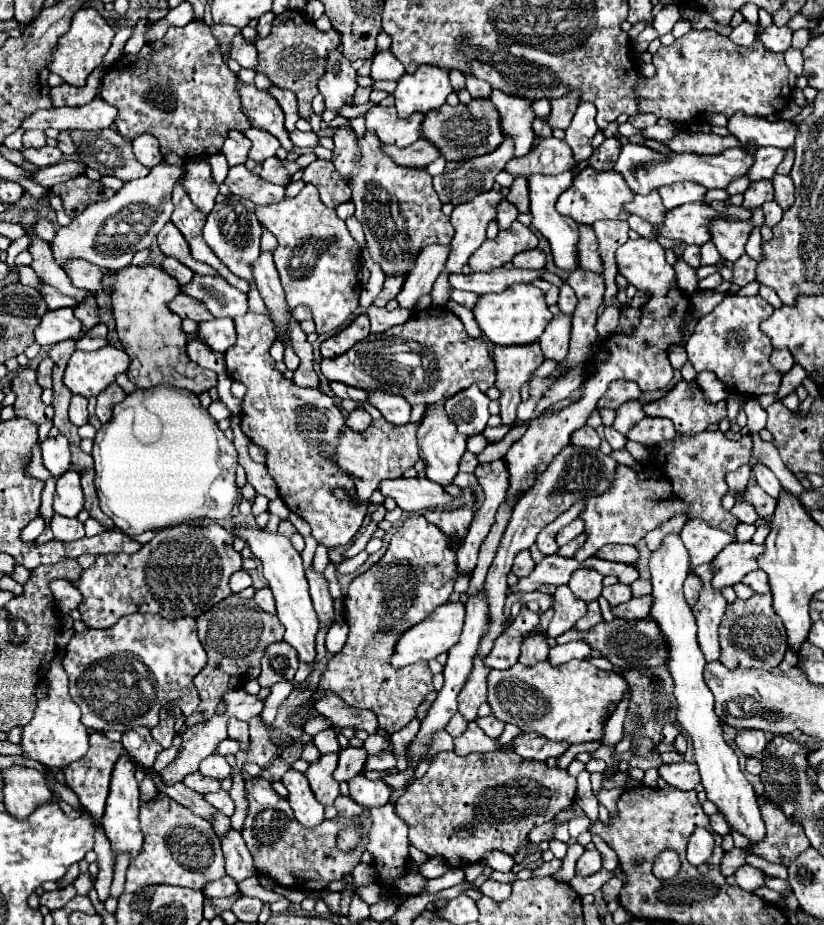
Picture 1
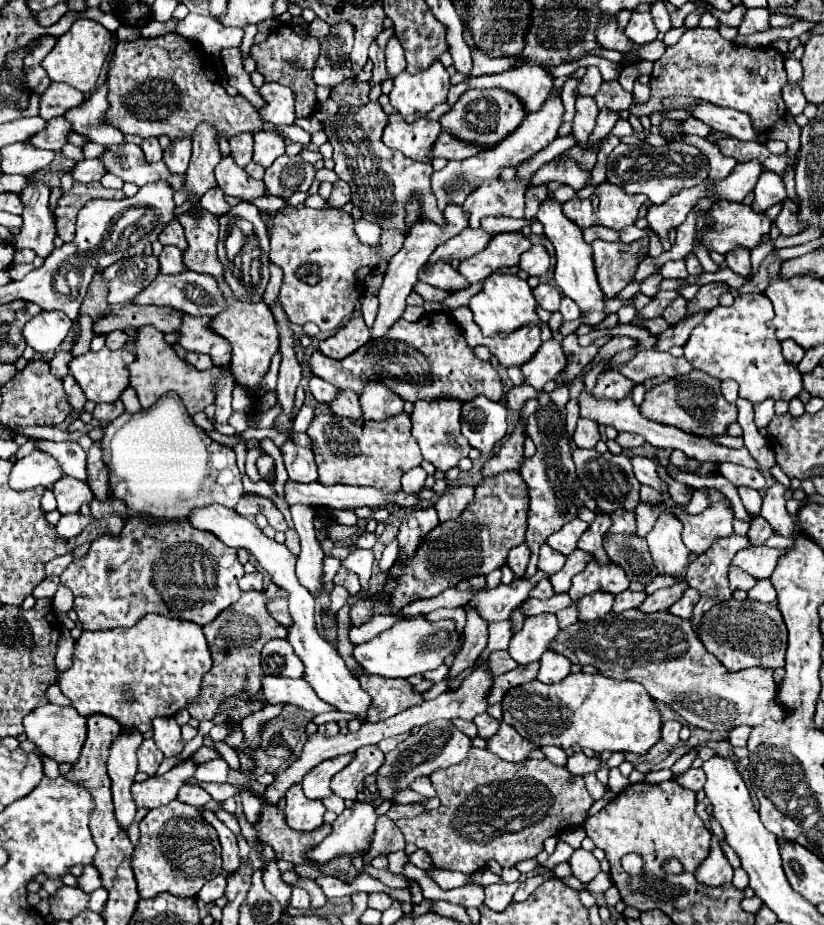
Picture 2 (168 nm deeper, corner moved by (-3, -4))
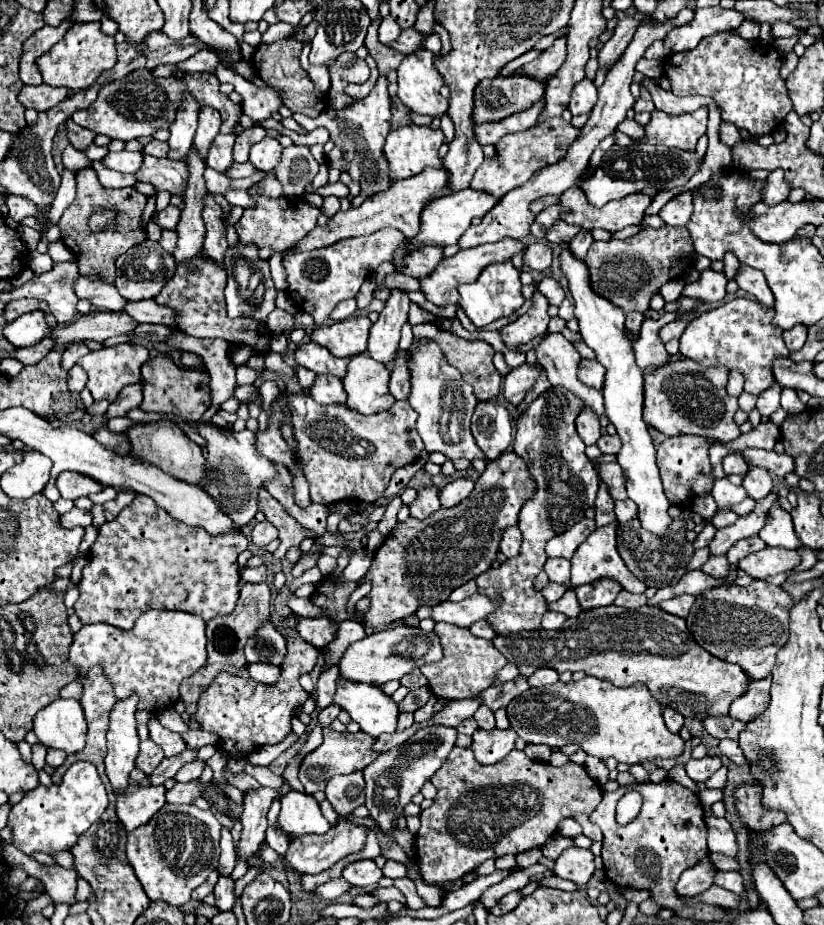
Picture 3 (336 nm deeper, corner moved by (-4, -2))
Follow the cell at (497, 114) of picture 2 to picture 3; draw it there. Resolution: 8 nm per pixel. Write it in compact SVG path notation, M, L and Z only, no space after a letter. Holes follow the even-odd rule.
M494 77L480 81L474 93L472 121L492 123L502 121L514 113L520 113L540 101L544 95L544 83L530 77Z

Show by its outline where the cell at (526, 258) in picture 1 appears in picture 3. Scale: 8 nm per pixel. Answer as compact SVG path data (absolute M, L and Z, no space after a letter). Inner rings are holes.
M532 243L524 251L524 265L536 271L548 269L552 263L552 249L546 243Z

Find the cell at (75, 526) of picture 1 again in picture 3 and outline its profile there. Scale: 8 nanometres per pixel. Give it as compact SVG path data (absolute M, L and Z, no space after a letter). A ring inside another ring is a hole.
M74 507L72 511L64 513L64 515L60 517L60 521L62 521L62 525L68 527L68 529L72 529L72 527L90 527L90 525L92 525L92 513Z

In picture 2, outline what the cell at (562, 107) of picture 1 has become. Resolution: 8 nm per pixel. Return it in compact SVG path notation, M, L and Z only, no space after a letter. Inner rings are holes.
M589 67L589 69L587 69L587 73L583 75L581 83L579 83L577 93L579 93L579 95L595 95L595 93L599 91L601 83L603 83L601 71L599 71L597 67Z

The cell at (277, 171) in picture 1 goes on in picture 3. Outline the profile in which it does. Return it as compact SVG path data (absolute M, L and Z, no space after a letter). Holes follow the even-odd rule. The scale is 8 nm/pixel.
M292 145L282 151L280 165L274 169L276 179L284 187L284 195L288 197L300 197L304 195L306 185L312 183L312 179L318 173L318 163L312 157L308 147Z

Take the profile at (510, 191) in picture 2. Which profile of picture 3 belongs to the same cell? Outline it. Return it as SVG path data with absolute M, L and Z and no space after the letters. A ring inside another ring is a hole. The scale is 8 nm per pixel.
M552 117L542 125L534 125L528 131L504 135L504 139L498 141L498 157L496 159L484 159L484 163L478 167L470 187L476 191L484 191L494 197L504 197L514 187L526 183L536 169L542 169L550 163L556 163L568 149L568 145L578 137L578 129L574 129L568 121L562 117Z

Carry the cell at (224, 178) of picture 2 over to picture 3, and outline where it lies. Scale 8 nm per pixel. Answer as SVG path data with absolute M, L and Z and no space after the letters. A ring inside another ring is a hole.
M220 133L214 139L212 147L210 147L210 153L206 157L206 165L212 167L218 173L226 173L232 167L232 163L234 163L234 159L232 159L234 139L236 139L236 135L232 135L232 133L230 135L222 135Z

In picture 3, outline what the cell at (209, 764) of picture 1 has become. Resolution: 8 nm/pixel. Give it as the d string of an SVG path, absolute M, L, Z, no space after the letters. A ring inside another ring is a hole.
M192 761L192 763L186 763L186 765L174 775L174 779L176 779L176 781L182 781L182 783L194 781L194 779L198 779L198 777L202 775L204 767L206 767L204 761Z

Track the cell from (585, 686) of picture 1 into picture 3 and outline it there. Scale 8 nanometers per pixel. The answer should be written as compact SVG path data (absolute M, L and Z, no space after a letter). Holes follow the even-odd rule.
M584 677L580 681L568 683L554 683L550 687L532 687L524 691L512 705L506 707L510 727L526 741L526 743L544 743L554 749L560 749L570 743L578 743L588 755L598 759L616 757L622 763L644 763L654 757L678 757L684 751L684 741L680 735L670 733L662 719L662 707L652 695L648 693L646 685L632 685L632 687L616 687L610 681L600 681L596 677Z

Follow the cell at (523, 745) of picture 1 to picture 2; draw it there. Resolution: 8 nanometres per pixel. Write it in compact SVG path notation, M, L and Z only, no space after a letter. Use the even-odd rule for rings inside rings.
M501 723L499 731L487 739L487 751L495 753L505 761L523 761L531 749L539 749L533 743L527 743L517 731L505 723Z

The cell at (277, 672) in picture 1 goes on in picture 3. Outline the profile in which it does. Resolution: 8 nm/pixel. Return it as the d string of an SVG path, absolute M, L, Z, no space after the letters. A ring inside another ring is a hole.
M264 623L256 635L252 635L246 643L246 659L250 663L270 663L270 665L282 665L286 649L286 639L278 633L278 629L270 623Z

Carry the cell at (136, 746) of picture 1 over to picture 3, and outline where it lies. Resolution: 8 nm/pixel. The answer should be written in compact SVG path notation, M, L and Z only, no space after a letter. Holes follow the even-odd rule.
M152 739L140 743L140 753L138 753L138 759L136 759L136 767L142 769L146 775L152 773L160 765L162 759L164 759L164 753L154 745Z

